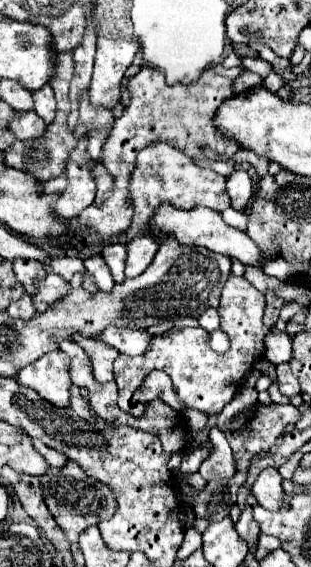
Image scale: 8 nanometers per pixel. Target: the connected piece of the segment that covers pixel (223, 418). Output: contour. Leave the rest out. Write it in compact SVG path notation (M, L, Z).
M240 389L240 393L232 399L232 403L228 403L228 407L224 407L224 411L218 415L218 421L216 421L216 427L220 431L224 431L224 427L242 411L250 409L252 405L256 405L258 401L258 393L256 389Z

